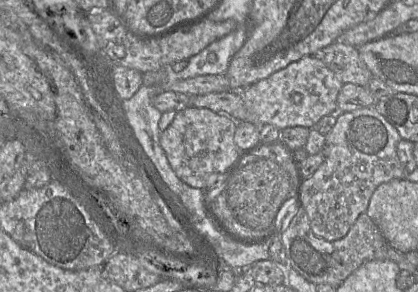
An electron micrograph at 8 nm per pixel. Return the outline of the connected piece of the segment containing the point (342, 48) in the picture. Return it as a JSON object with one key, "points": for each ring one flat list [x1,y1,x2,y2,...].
{"points":[[333,42,325,47,320,58,343,83,367,86,373,75,360,58,358,49,351,45]]}

